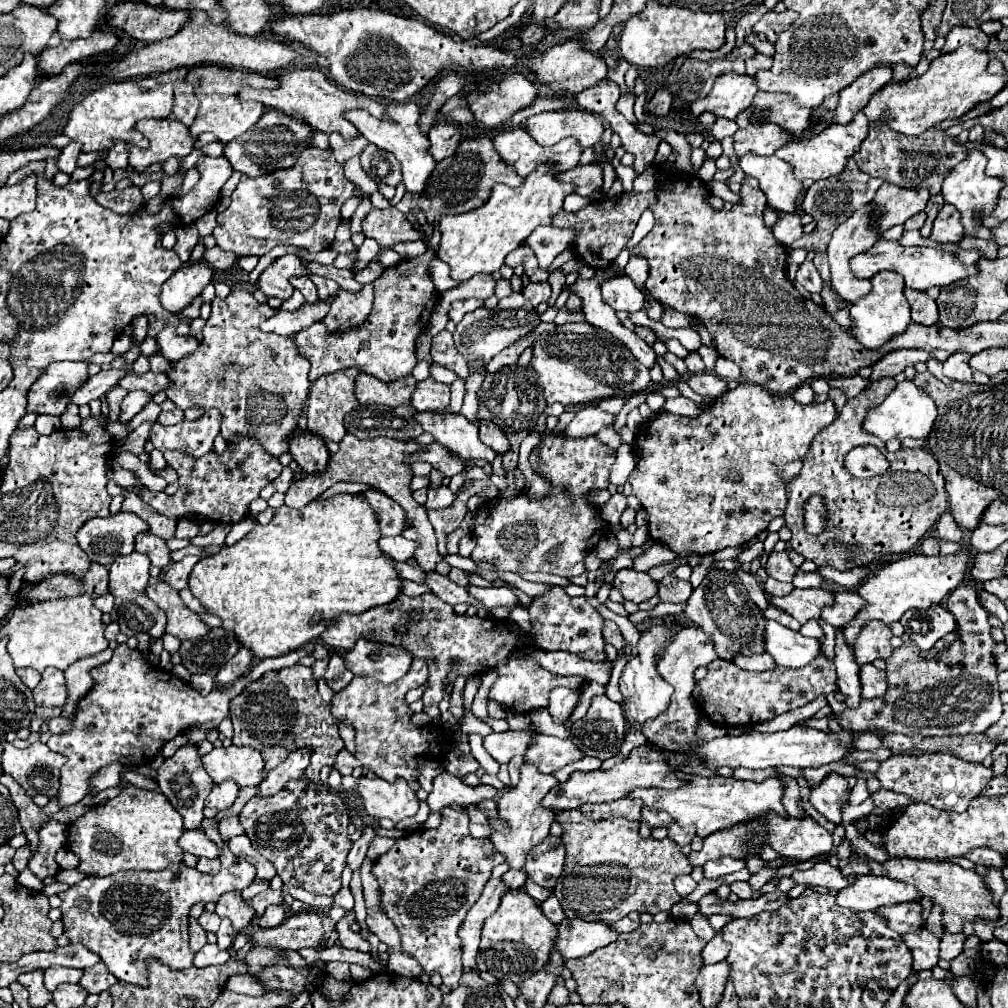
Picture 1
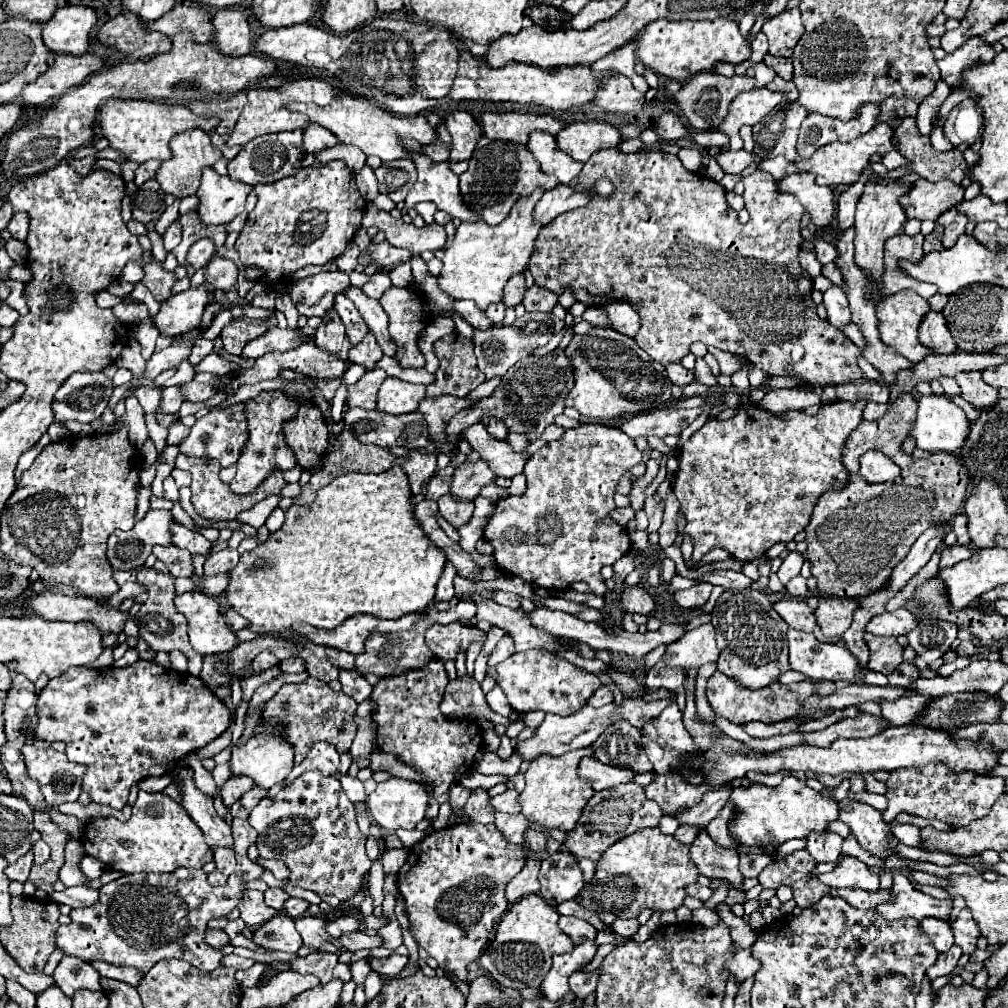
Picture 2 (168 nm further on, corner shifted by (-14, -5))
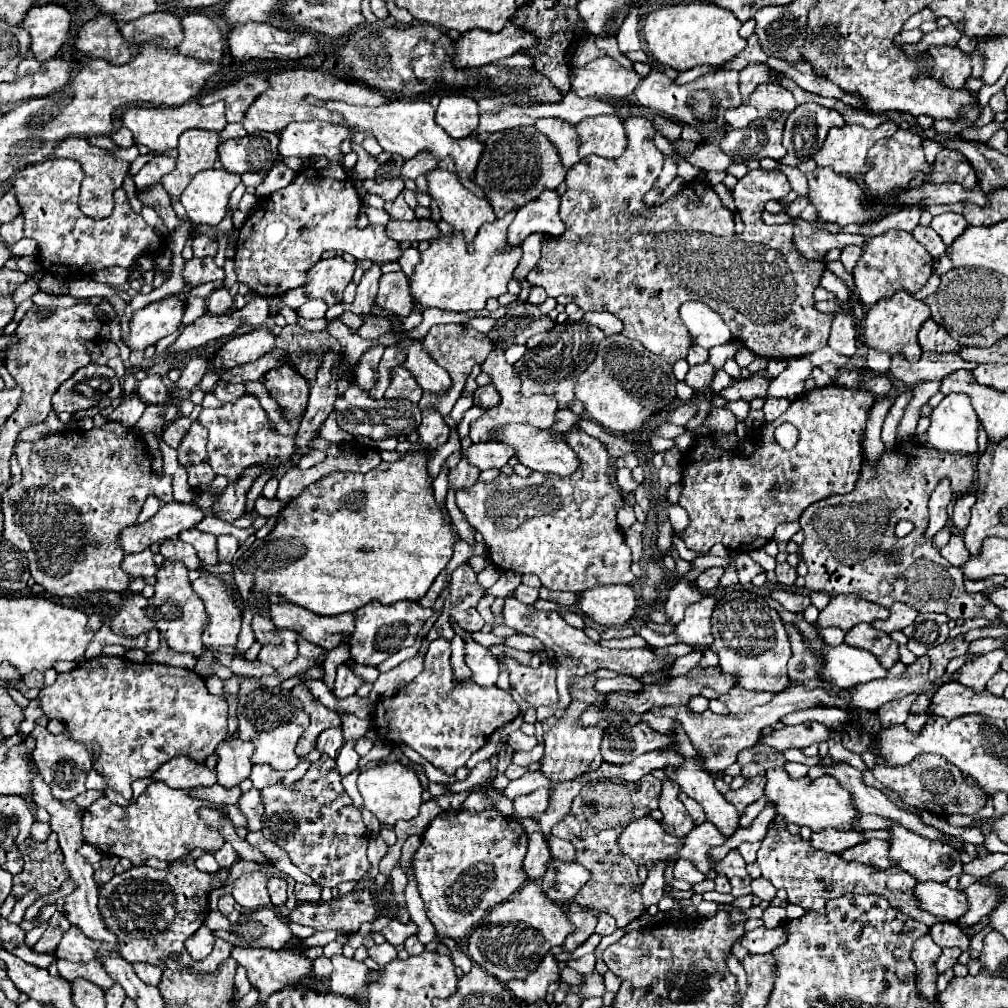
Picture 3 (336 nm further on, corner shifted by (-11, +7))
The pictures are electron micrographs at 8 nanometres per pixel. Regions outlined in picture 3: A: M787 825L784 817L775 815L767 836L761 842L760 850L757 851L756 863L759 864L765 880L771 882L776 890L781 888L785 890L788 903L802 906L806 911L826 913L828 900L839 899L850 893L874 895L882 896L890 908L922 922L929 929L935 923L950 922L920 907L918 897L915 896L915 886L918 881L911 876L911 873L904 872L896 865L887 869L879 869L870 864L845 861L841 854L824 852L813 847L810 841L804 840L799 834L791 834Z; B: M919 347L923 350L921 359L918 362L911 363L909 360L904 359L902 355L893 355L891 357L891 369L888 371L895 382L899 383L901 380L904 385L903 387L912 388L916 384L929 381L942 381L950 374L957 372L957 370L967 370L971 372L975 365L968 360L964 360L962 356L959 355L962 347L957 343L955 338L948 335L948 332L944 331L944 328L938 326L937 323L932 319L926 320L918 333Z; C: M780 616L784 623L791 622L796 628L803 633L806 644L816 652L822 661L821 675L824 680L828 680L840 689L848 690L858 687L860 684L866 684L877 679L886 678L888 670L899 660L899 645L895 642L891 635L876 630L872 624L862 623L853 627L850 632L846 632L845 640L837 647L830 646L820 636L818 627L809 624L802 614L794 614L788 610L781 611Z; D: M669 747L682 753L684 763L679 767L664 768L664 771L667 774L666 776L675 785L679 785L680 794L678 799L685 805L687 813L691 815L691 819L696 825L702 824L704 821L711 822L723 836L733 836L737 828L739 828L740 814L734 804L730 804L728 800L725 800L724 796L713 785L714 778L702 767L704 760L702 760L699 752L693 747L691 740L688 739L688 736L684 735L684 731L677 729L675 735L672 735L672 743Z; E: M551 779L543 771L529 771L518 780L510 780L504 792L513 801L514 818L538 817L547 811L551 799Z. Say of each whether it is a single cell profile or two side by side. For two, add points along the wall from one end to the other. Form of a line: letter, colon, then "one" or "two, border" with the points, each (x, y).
A: one
B: two, border (923, 351), (934, 351), (939, 354), (956, 352), (958, 354)
C: two, border (842, 643), (868, 651), (887, 670)
D: two, border (680, 792), (685, 793), (702, 808), (704, 820)
E: two, border (550, 790), (544, 786), (538, 787), (529, 793), (518, 795), (512, 800)

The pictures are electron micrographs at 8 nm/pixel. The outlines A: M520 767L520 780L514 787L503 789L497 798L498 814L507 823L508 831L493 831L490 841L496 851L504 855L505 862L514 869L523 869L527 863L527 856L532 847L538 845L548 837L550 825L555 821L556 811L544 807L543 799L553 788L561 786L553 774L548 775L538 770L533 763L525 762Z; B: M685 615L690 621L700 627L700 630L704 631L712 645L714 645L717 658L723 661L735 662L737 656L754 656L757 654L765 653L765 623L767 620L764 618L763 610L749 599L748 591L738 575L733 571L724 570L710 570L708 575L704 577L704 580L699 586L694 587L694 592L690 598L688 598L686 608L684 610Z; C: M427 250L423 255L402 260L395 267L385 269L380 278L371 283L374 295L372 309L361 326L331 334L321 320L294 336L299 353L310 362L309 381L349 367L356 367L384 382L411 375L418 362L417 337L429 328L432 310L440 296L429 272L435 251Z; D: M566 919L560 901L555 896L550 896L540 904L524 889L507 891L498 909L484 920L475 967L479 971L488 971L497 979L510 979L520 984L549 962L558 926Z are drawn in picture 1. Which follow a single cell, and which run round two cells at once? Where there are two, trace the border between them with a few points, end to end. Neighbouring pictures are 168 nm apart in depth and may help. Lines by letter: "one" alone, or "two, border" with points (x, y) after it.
A: one
B: one
C: one
D: two, border (540, 904), (539, 907), (543, 914), (557, 926)

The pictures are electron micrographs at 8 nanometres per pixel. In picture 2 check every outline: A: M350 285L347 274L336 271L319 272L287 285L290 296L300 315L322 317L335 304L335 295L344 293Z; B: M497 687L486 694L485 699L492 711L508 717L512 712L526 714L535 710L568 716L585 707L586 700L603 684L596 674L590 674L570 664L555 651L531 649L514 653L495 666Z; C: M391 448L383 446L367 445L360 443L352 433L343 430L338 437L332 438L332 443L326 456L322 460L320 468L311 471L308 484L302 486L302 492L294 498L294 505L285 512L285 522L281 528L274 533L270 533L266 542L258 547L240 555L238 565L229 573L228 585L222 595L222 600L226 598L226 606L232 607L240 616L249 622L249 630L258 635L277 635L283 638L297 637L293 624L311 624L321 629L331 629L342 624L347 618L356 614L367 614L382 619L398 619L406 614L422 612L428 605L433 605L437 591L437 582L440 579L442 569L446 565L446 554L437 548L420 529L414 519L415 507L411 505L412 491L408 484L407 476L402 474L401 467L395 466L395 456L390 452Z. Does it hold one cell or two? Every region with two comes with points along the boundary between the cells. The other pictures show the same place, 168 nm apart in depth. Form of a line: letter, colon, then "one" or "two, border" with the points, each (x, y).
A: one
B: two, border (497, 687), (503, 692), (507, 702), (515, 710)
C: two, border (394, 466), (377, 473), (353, 471), (338, 475), (316, 493), (311, 503), (294, 505)

